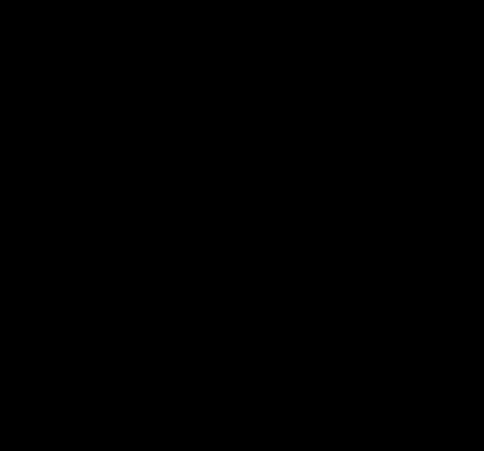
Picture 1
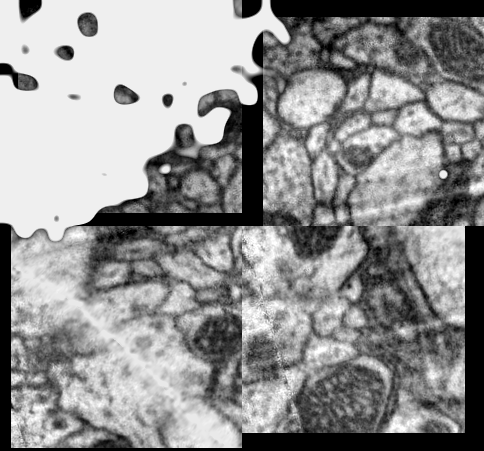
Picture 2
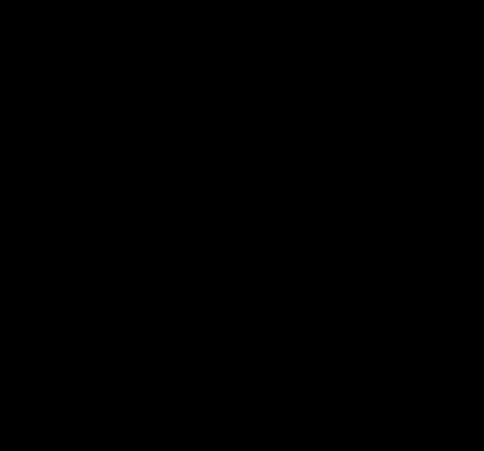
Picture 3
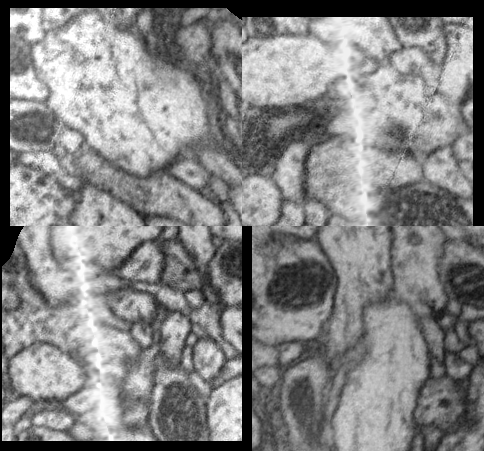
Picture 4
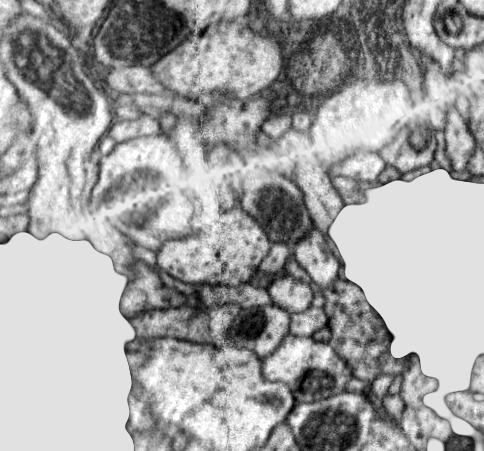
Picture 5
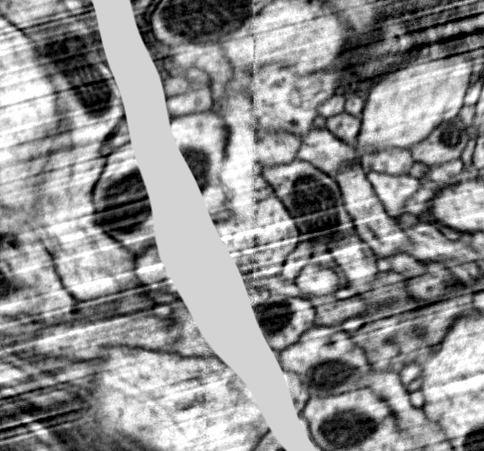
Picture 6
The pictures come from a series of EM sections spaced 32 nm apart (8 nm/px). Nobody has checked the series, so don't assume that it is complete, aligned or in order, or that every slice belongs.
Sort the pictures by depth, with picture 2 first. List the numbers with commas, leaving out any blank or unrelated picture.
2, 4, 6, 5

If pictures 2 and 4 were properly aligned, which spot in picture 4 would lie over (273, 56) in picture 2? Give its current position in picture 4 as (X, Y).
(42, 317)

